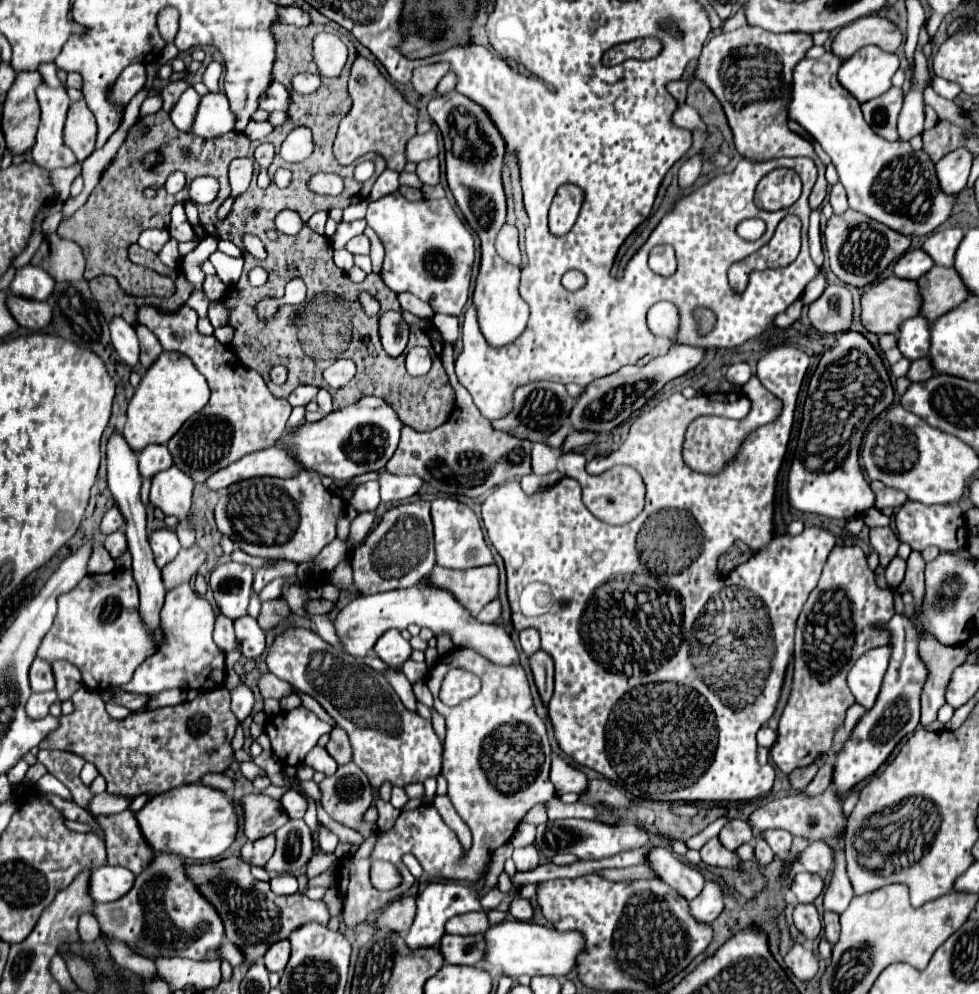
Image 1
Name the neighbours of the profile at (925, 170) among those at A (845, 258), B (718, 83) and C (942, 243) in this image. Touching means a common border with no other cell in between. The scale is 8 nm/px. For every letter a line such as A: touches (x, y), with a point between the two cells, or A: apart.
A: touches (882, 223)
B: touches (791, 88)
C: touches (931, 233)

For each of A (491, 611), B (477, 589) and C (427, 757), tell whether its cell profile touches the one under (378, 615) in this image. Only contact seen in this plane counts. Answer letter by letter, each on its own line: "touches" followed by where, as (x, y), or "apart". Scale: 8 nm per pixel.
A: touches (485, 621)
B: touches (453, 594)
C: touches (351, 653)

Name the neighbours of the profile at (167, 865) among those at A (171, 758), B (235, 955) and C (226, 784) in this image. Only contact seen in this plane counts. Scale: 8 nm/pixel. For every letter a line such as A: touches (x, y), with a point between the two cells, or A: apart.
A: apart
B: touches (220, 947)
C: apart

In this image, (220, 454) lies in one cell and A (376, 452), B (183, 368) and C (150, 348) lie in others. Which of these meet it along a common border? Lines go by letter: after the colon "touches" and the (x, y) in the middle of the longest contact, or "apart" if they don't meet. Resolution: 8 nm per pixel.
A: touches (281, 435)
B: touches (206, 383)
C: touches (154, 335)

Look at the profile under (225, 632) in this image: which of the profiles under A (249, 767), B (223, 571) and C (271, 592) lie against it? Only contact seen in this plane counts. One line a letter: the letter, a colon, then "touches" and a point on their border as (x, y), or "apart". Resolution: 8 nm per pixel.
A: apart
B: touches (226, 616)
C: apart

